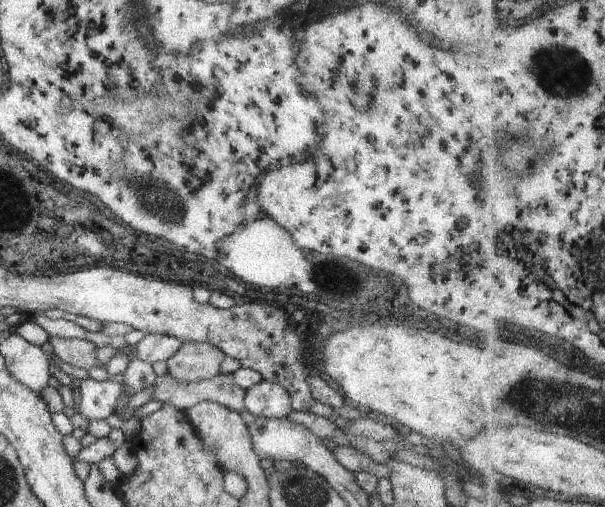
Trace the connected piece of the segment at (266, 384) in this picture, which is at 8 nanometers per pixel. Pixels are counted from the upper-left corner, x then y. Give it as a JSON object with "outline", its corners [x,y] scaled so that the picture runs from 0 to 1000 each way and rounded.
{"outline":[[[430,750],[405,771],[403,801],[412,822],[443,826],[476,826],[484,809],[479,777],[463,757],[443,750]]]}

